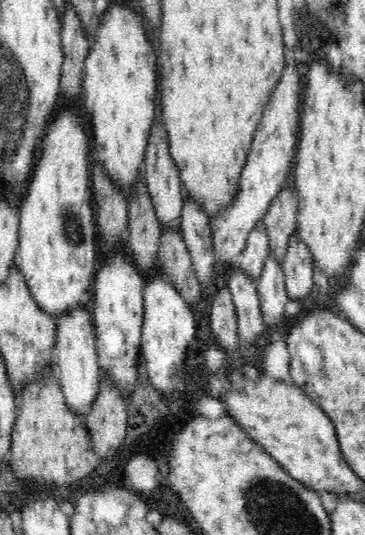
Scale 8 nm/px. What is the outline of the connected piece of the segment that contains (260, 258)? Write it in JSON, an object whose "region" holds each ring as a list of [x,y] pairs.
{"region":[[[259,220],[257,226],[247,234],[247,244],[245,244],[245,250],[241,252],[240,269],[257,283],[261,278],[265,260],[269,258],[271,252],[267,229]]]}

